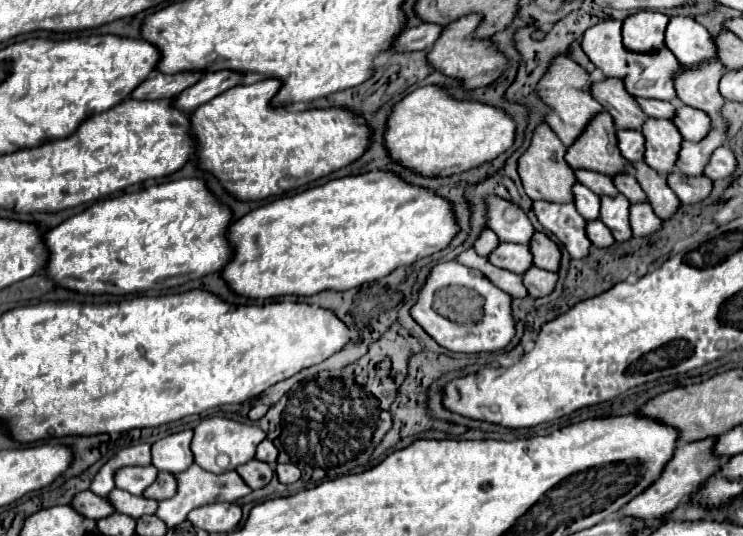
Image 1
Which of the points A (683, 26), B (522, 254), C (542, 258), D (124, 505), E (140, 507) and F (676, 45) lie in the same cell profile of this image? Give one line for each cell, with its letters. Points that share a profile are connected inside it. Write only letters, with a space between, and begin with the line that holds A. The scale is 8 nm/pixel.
A F
B
C
D E

